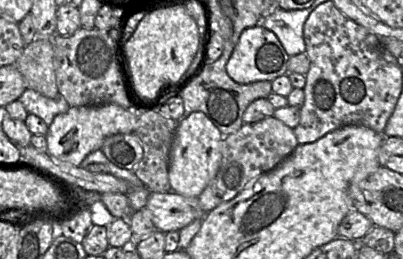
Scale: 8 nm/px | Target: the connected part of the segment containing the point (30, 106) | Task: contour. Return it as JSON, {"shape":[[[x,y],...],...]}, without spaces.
{"shape":[[[27,88],[18,99],[28,113],[40,117],[49,126],[56,115],[65,113],[71,106],[62,95],[48,98],[39,92]]]}

